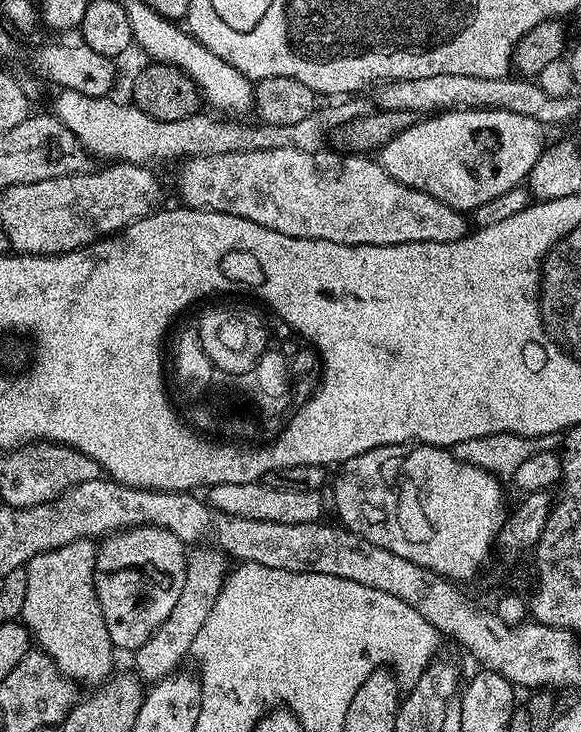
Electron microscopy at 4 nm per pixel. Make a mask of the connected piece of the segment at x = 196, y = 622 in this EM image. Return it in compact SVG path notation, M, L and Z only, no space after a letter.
M200 546L189 555L186 582L182 586L182 594L178 594L178 602L174 602L174 610L170 610L170 618L166 618L162 626L149 632L148 641L135 649L134 671L141 680L145 682L163 680L165 676L172 675L183 665L180 663L183 662L184 655L187 657L191 653L194 638L198 638L198 630L206 626L206 618L210 618L214 610L214 602L224 588L224 580L229 571L229 561L219 548Z

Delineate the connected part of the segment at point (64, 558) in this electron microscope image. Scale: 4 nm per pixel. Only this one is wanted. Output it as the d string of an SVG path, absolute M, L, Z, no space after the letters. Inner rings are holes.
M85 538L82 540L74 540L66 542L64 546L58 546L54 550L46 550L42 554L38 554L29 560L26 565L26 598L24 605L19 614L19 619L22 621L25 628L28 629L31 639L38 643L39 651L45 652L51 660L56 664L56 668L63 676L67 676L69 680L75 682L77 685L92 684L91 686L99 686L113 675L114 667L112 668L112 655L114 649L110 642L110 630L106 630L106 618L102 618L102 606L98 602L98 594L96 593L96 550L97 545L91 539Z

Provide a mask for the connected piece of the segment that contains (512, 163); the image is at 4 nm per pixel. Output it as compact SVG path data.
M500 108L444 110L420 119L414 126L410 126L410 130L402 130L402 134L390 138L390 142L379 149L378 162L398 182L414 190L422 190L446 202L446 206L468 214L472 209L482 206L482 202L490 202L498 198L498 194L506 194L506 190L527 181L528 171L544 153L544 132L545 125L534 118L503 112Z

